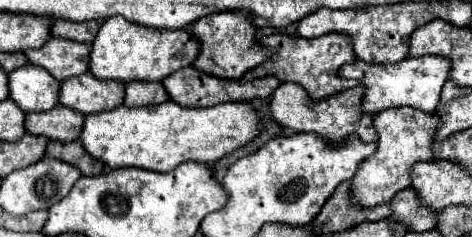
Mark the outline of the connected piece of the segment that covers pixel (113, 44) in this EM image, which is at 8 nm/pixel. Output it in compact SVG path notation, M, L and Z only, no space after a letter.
M111 17L101 25L97 37L91 43L89 71L103 81L161 81L167 75L189 67L197 57L197 49L197 39L187 31L153 31L129 23L123 17Z

